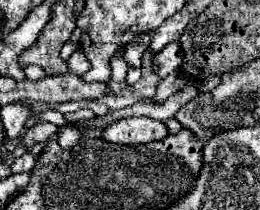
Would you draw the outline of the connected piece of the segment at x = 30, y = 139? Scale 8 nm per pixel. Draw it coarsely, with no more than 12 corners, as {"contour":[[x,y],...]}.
{"contour":[[50,122],[34,124],[24,132],[22,142],[28,148],[46,142],[60,128]]}

